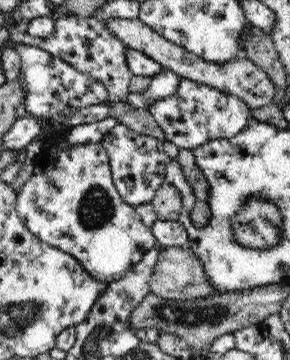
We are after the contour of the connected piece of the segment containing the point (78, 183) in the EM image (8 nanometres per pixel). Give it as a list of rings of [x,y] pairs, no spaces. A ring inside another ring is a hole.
[[[101,142],[88,143],[85,145],[69,146],[63,151],[47,150],[47,152],[36,152],[33,153],[27,171],[24,175],[24,182],[20,190],[18,190],[16,210],[19,212],[21,221],[24,226],[27,227],[32,234],[35,234],[42,242],[57,248],[58,250],[63,250],[65,253],[73,256],[82,265],[82,268],[86,273],[88,273],[96,281],[107,283],[121,279],[128,271],[131,271],[138,262],[142,260],[142,257],[148,250],[159,247],[156,237],[152,234],[151,228],[146,226],[140,215],[135,211],[135,207],[122,200],[120,193],[116,190],[113,183],[113,175],[111,174],[111,167],[109,164],[108,155],[104,145]]]

